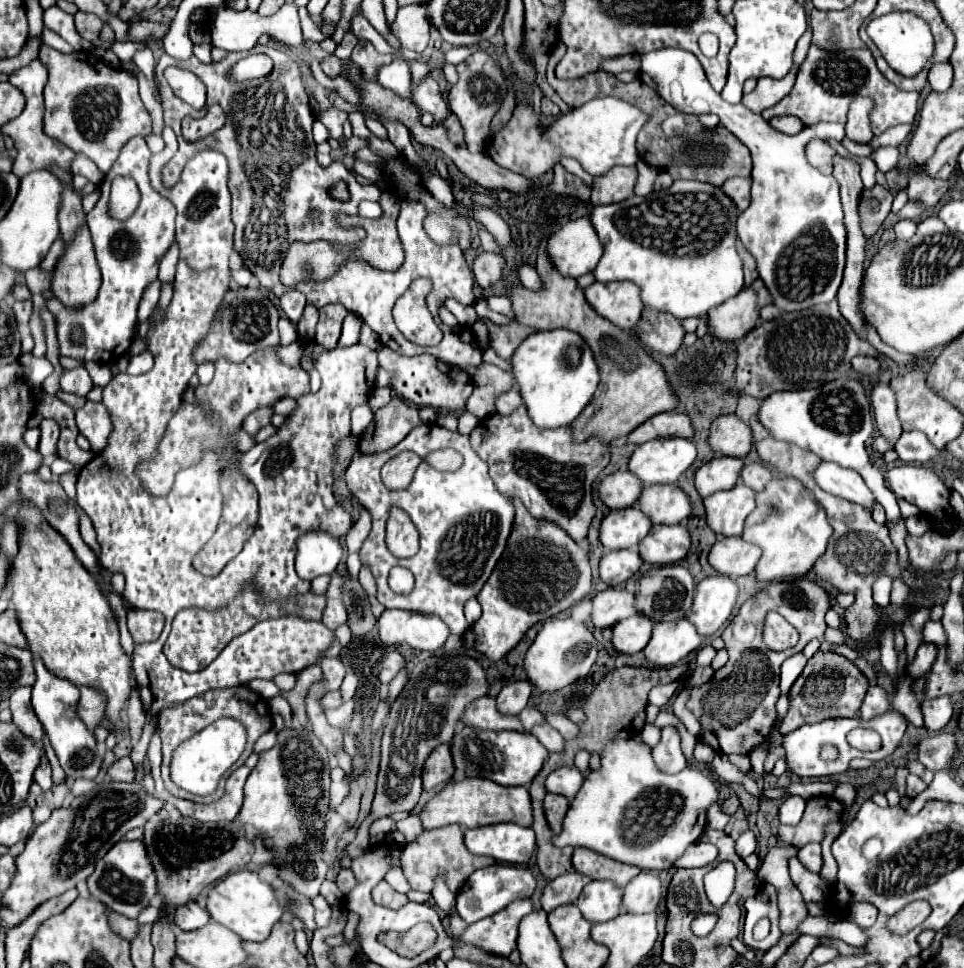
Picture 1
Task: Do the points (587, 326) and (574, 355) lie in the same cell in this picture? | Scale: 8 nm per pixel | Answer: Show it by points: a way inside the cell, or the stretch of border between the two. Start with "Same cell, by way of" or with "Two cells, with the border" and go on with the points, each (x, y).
Two cells, with the border (540, 330), (569, 329), (569, 331), (582, 335), (583, 339), (593, 350), (595, 361), (600, 369), (600, 385), (595, 398), (585, 409)

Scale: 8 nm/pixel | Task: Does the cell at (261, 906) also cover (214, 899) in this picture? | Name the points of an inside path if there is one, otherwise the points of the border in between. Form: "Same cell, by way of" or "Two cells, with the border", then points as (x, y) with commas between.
Same cell, by way of (238, 906)

